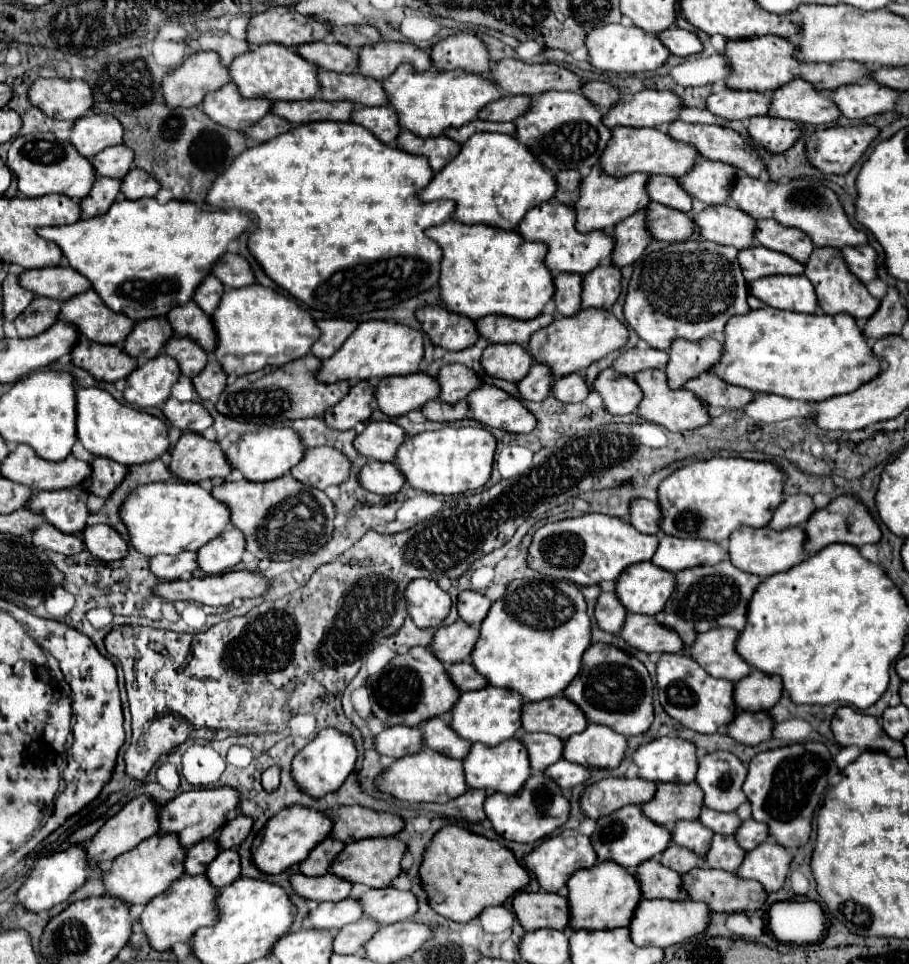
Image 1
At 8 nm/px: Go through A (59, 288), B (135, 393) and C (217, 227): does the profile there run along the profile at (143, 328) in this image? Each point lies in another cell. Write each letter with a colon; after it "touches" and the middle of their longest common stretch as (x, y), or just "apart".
A: apart
B: touches (151, 358)
C: touches (150, 317)

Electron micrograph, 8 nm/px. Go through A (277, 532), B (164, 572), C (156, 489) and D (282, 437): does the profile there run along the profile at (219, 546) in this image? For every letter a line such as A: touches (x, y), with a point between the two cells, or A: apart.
A: touches (243, 535)
B: touches (195, 560)
C: touches (213, 538)
D: apart

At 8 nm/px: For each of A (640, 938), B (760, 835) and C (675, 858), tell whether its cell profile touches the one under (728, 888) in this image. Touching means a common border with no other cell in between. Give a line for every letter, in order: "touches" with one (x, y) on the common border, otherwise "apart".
A: touches (701, 901)
B: apart
C: touches (693, 868)

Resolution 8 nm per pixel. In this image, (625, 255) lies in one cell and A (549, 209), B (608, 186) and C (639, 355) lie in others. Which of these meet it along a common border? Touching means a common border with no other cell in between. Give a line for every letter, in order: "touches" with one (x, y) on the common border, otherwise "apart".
A: touches (614, 245)
B: touches (626, 217)
C: apart

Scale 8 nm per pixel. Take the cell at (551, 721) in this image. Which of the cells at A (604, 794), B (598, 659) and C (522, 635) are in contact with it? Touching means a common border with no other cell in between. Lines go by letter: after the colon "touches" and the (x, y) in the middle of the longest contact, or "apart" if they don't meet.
A: apart
B: touches (578, 707)
C: touches (544, 699)

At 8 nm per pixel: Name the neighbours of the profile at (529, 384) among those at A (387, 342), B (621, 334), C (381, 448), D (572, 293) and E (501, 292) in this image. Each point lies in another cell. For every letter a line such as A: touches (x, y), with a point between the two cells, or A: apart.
A: apart
B: touches (547, 367)
C: apart
D: apart
E: apart

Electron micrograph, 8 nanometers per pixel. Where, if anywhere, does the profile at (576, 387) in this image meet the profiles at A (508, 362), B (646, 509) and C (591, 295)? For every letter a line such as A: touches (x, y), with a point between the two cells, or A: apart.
A: apart
B: apart
C: apart

